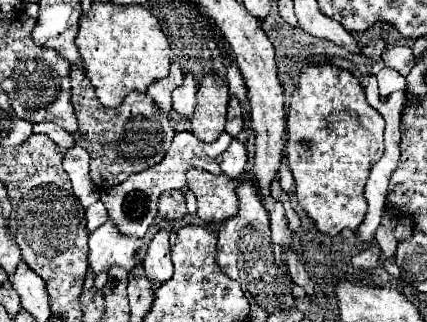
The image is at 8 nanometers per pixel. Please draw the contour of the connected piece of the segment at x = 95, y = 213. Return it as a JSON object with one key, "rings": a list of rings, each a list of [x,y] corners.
{"rings":[[[96,201],[94,205],[90,205],[86,209],[86,221],[88,221],[88,231],[96,231],[104,221],[108,219],[108,213],[104,209],[104,205],[100,201]]]}

